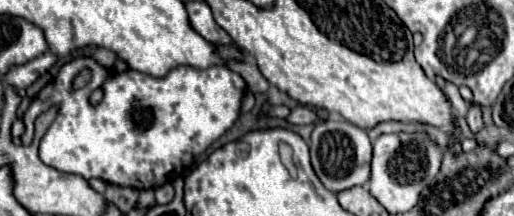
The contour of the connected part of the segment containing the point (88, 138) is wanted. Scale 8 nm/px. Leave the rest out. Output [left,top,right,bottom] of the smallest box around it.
[22,58,246,190]

